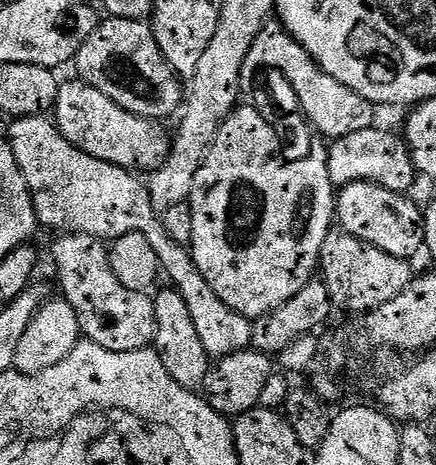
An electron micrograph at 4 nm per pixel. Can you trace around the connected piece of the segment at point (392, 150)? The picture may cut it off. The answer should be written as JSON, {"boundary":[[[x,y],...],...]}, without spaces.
{"boundary":[[[368,127],[359,129],[357,133],[347,133],[345,137],[339,137],[328,144],[327,169],[334,188],[346,187],[349,183],[374,183],[383,185],[383,189],[391,189],[402,193],[412,192],[413,182],[419,179],[417,167],[413,164],[413,158],[409,152],[409,146],[404,138],[394,132],[380,132],[379,129]]]}

